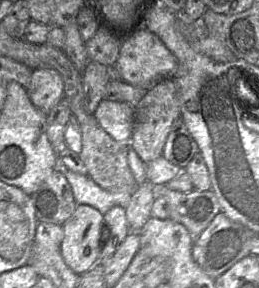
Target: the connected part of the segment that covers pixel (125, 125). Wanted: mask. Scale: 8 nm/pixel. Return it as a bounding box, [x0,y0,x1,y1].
[94,98,135,141]

